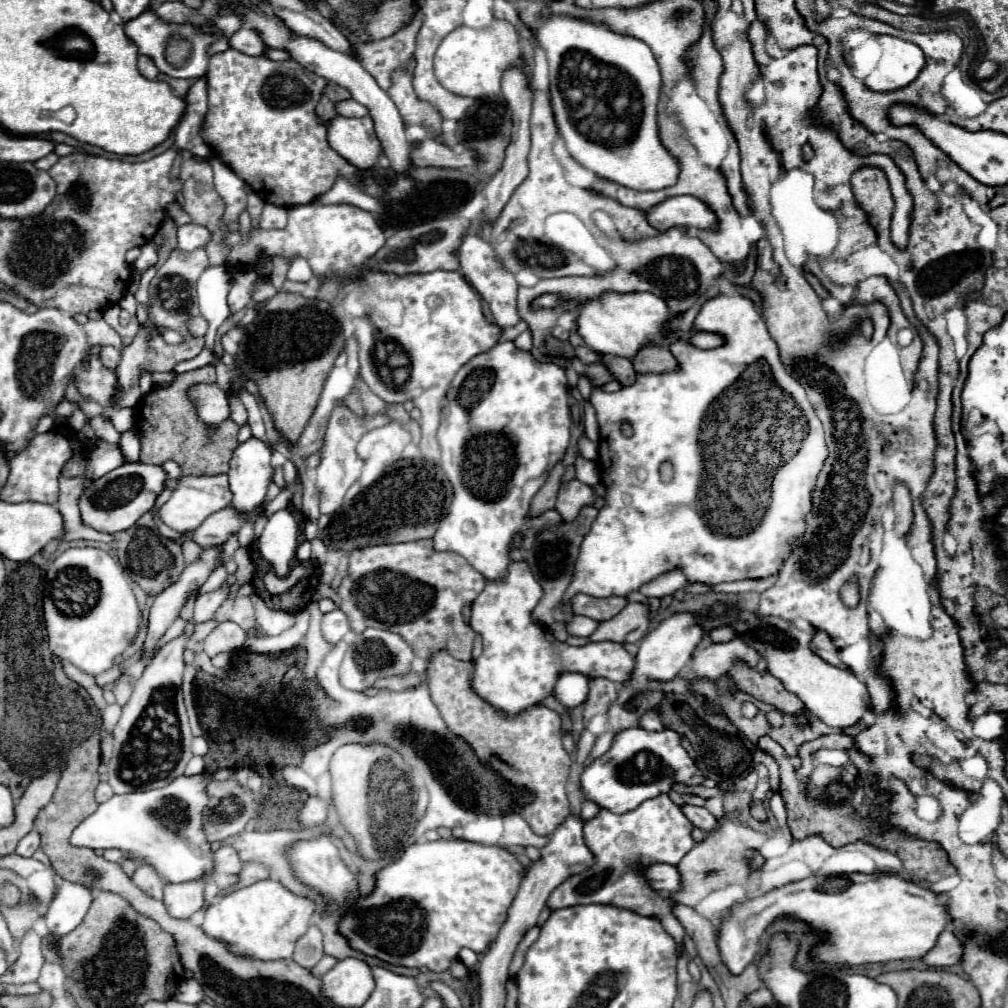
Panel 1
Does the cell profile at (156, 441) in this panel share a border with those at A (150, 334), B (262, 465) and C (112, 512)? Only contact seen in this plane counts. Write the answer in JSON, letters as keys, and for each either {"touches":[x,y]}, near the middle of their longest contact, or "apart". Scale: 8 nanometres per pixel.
{"A":{"touches":[137,402]},"B":{"touches":[231,458]},"C":{"touches":[148,463]}}

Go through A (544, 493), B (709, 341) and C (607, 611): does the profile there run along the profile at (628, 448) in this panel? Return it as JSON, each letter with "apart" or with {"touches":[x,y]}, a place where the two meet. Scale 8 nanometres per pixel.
{"A":"apart","B":{"touches":[708,332]},"C":{"touches":[597,597]}}

